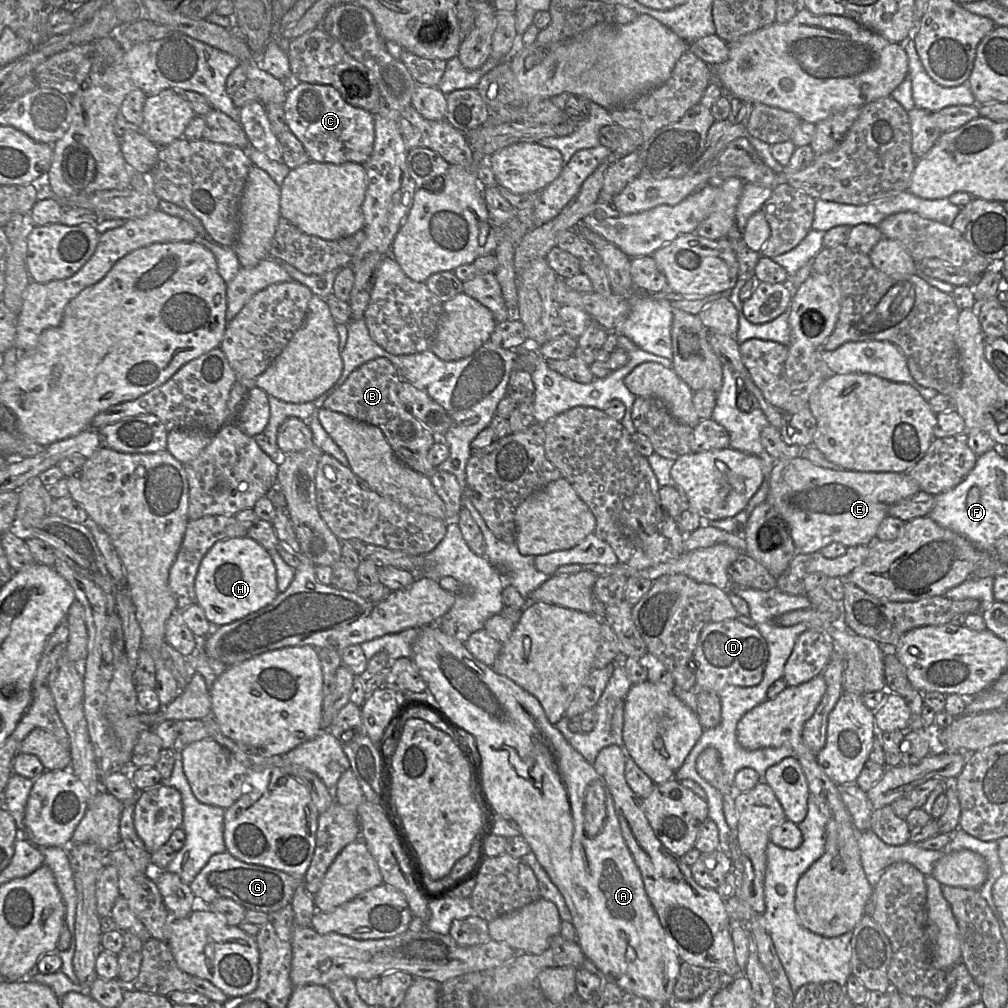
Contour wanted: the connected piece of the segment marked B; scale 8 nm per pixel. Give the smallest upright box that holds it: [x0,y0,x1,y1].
[323,357,440,479]

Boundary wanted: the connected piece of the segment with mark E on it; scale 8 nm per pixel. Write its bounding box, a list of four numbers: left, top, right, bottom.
[767,456,919,554]

